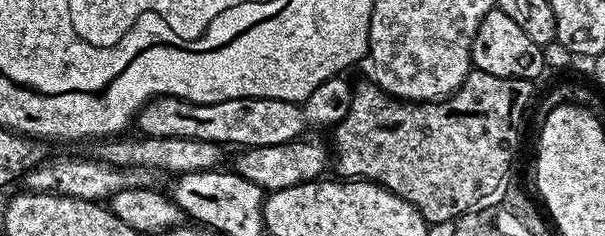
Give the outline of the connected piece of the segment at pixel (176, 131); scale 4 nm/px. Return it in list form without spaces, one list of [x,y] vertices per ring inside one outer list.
[[[343,75],[331,76],[310,98],[302,101],[278,98],[230,98],[226,102],[195,104],[177,96],[158,96],[148,101],[138,113],[138,125],[144,136],[154,138],[190,138],[202,142],[214,142],[221,146],[237,144],[237,149],[258,146],[278,146],[299,140],[311,128],[331,130],[350,114],[353,81]]]

